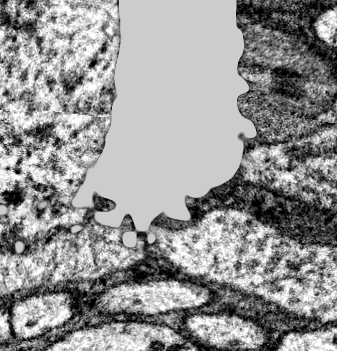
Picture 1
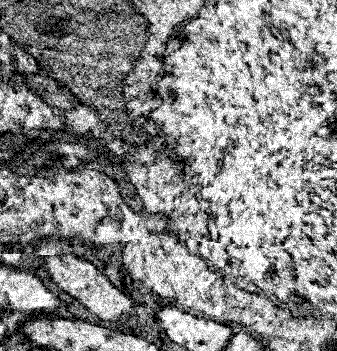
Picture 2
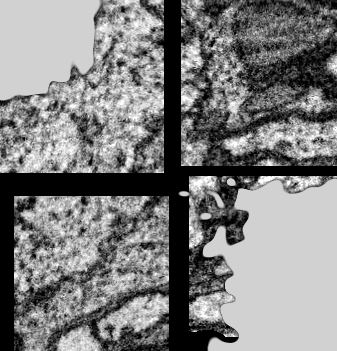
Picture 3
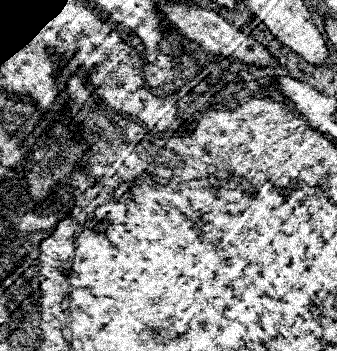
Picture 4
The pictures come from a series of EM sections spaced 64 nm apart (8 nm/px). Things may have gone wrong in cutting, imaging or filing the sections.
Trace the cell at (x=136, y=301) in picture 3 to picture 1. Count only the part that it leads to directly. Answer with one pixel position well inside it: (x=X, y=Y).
(x=33, y=317)

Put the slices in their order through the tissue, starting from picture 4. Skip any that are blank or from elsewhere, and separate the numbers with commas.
4, 3, 2, 1

